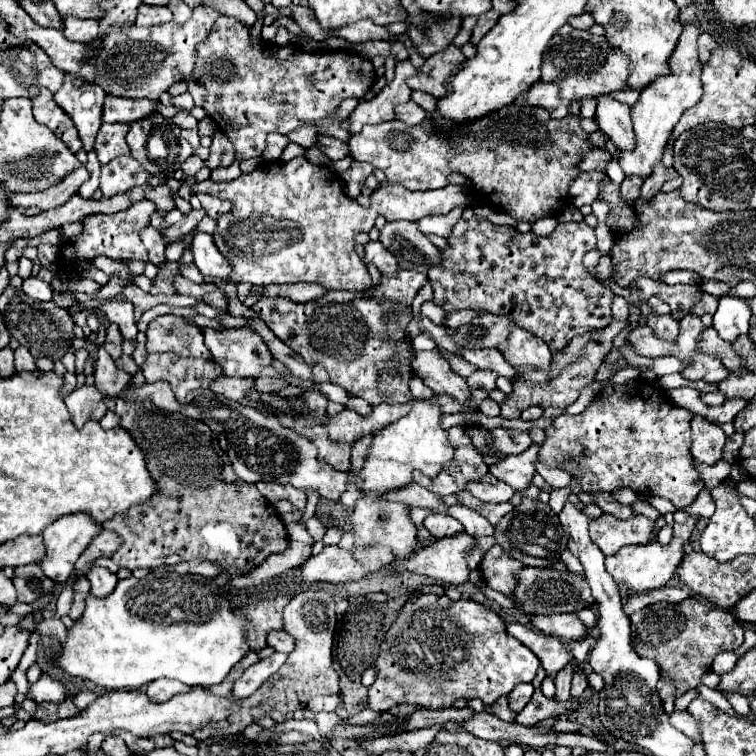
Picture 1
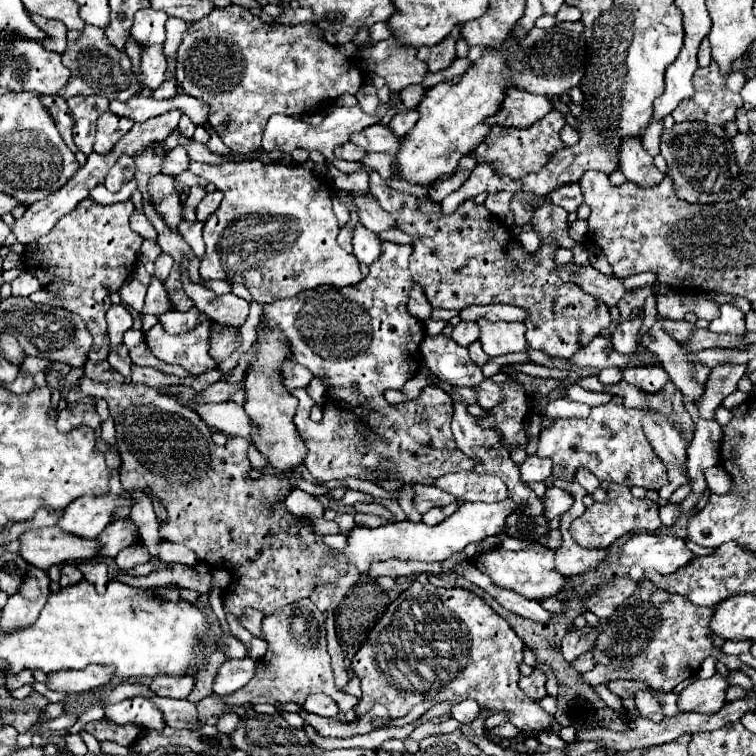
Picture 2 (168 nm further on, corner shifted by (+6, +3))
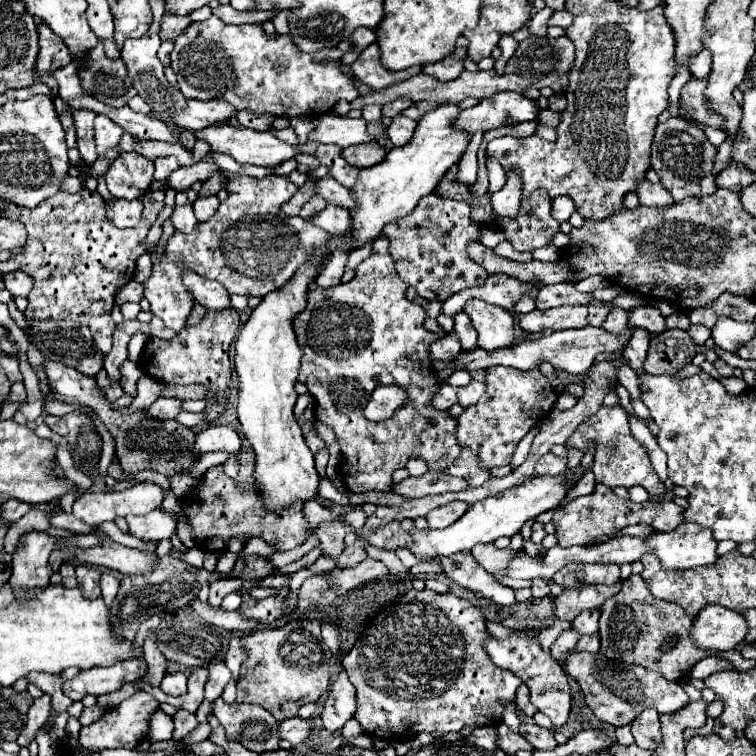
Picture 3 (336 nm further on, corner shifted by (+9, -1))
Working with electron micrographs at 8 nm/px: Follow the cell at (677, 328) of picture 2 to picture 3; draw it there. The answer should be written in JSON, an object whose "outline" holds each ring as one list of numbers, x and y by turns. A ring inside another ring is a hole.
{"outline":[[641,305,641,307,635,307,633,311,627,313,629,315,629,323,633,327,643,327,647,329,649,333,657,335,657,333,663,333,667,327,665,327,665,317,651,305]]}

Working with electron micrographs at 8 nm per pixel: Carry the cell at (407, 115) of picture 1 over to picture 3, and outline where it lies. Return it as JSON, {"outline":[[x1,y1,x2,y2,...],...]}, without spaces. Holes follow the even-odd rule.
{"outline":[[405,115,395,117,393,123,387,127,387,135,389,135,393,147,405,147,409,143,409,139,413,137,415,127,417,127,417,121,413,121]]}

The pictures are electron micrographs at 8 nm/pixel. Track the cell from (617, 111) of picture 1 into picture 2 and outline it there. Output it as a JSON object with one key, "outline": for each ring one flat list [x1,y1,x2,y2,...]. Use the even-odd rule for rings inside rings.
{"outline":[[624,137,620,143,620,171,628,181,638,183,642,187,656,185,664,179,664,175,654,167,652,157,644,151,638,137]]}

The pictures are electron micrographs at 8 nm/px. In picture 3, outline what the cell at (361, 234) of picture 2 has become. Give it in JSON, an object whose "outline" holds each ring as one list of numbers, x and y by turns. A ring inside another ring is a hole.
{"outline":[[327,205,323,211,319,211,313,217,313,223,319,225,323,231,331,233,331,235,347,235,349,233,349,225,351,225,351,217,349,217,347,209,335,207,335,205]]}

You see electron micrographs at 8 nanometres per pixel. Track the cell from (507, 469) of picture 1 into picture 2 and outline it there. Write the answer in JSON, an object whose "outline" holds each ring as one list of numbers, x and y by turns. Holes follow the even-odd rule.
{"outline":[[528,455,524,459,522,465,518,465,520,469,520,477,524,483,530,483,530,481,544,481,546,477,550,477,552,473,552,461,550,459,540,459,536,455]]}

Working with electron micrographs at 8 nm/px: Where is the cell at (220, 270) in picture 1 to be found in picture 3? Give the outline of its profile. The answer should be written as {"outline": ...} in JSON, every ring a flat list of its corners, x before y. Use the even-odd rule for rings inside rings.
{"outline":[[185,203,185,205,175,205,173,209,173,215,171,215,171,221,175,225,175,229,179,231,193,231,193,227,197,225,197,219,193,215,193,205,191,203]]}

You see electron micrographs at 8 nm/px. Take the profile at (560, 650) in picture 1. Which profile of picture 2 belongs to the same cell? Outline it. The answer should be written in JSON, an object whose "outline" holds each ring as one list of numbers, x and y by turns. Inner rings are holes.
{"outline":[[534,667,534,671,528,677,520,677,520,687,532,699,542,699,546,695,546,679,548,679,546,673]]}

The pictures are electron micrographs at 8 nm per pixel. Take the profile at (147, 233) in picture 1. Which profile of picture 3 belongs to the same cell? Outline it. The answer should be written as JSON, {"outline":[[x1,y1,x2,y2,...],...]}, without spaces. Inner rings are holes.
{"outline":[[109,199,107,203,107,217,115,227,135,227,141,221,143,203,139,199,123,201,123,199]]}

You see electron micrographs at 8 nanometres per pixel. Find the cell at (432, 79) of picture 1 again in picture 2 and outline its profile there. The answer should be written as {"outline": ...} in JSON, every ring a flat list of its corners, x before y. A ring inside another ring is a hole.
{"outline":[[388,37,384,41,378,41,378,45,358,53,358,61,362,65,362,69,368,69,368,71,374,71,378,73,380,77,386,79,386,85,390,87,392,93,400,93,404,87,408,85,420,85,424,81,424,77,428,75,428,67,424,61,418,61,414,57,414,53,410,53,412,47,408,45,402,45,396,37]]}

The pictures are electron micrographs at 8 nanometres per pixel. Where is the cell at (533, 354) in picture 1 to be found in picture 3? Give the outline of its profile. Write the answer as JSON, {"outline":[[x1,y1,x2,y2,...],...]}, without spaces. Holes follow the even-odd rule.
{"outline":[[469,299,463,311,471,317,473,327,479,333,479,345,487,351,513,345,515,339,515,319,509,311,489,305,479,299]]}

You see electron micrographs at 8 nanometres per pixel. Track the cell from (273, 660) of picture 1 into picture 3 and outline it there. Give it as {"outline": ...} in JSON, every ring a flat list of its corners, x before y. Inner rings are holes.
{"outline":[[225,663,209,665,209,679,205,683,205,699,215,701,223,693,229,679,231,679,231,671,225,667]]}

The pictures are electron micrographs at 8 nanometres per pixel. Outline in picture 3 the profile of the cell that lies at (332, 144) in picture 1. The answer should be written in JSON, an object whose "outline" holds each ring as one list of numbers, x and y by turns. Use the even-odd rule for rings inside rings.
{"outline":[[371,141,371,143,361,143,357,147,343,149,343,157,349,165,357,169,367,169,381,163,387,157,387,149,377,141]]}

